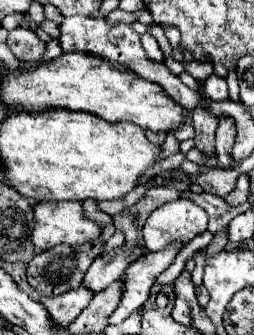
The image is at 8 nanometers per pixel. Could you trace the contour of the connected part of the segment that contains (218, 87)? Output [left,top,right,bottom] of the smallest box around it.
[205,72,227,100]

